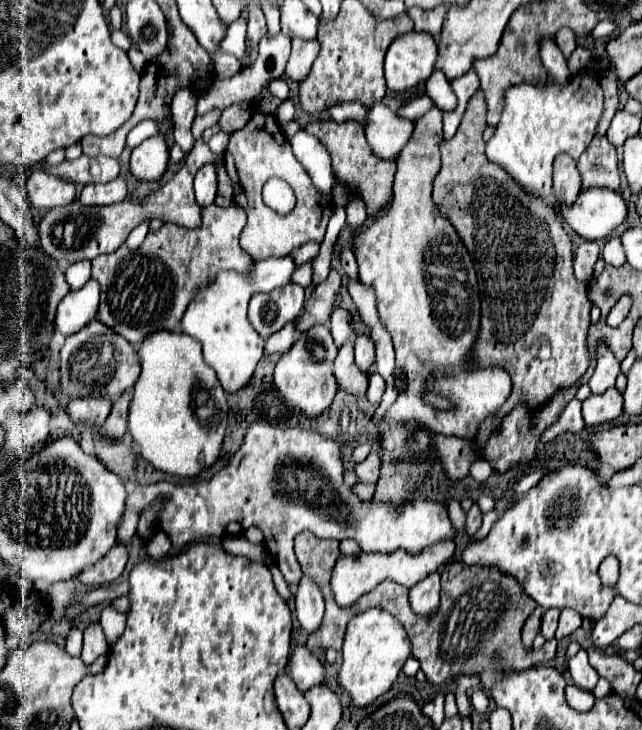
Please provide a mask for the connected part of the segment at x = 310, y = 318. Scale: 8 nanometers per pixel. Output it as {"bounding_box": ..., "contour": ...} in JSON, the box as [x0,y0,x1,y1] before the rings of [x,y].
{"bounding_box":[296,269,342,331],"contour":[[[330,269],[330,275],[324,283],[320,283],[312,297],[308,299],[306,307],[304,307],[304,315],[300,317],[296,329],[298,331],[308,331],[314,325],[328,325],[328,319],[334,311],[334,301],[340,293],[340,285],[342,285],[342,277],[336,269]]]}

